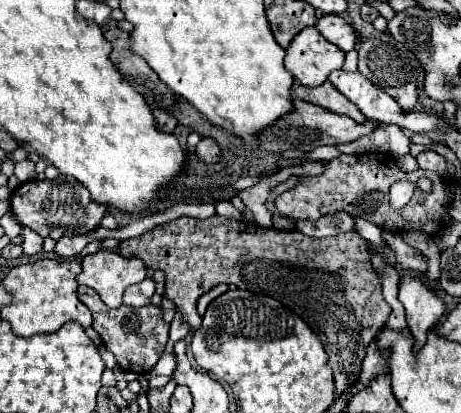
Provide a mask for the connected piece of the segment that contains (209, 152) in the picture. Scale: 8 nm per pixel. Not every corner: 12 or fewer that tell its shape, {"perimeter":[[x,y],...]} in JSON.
{"perimeter":[[202,138],[196,154],[204,162],[218,162],[220,148],[212,138]]}

